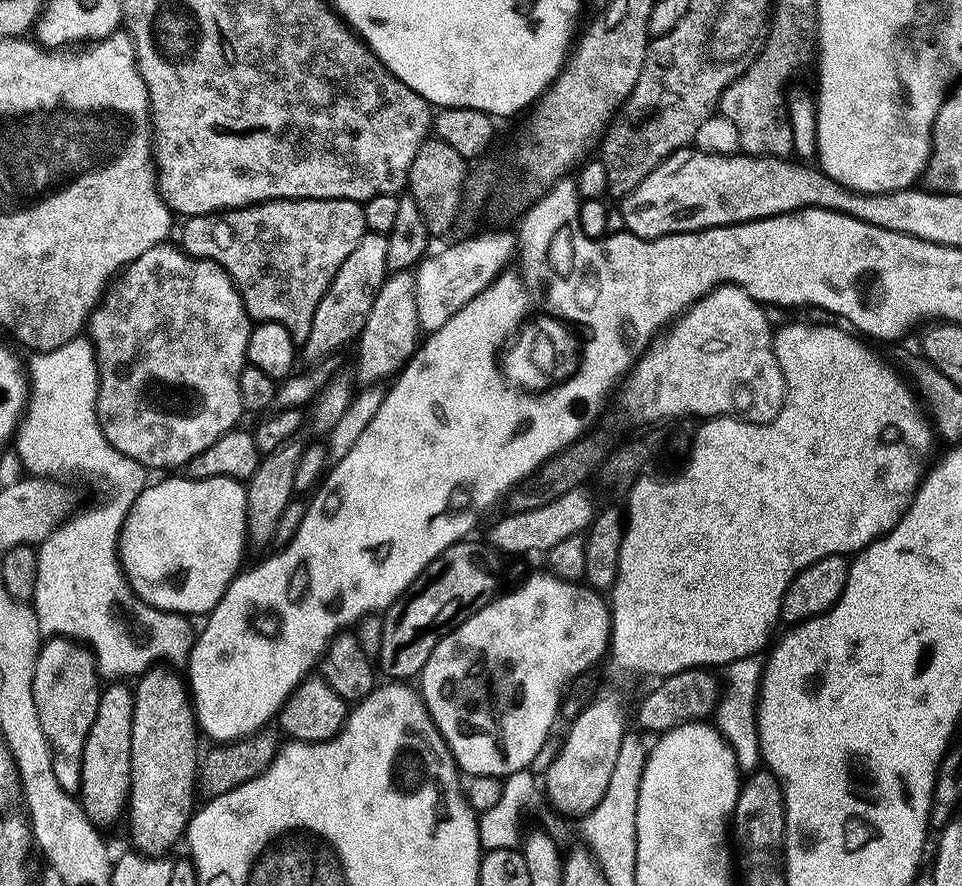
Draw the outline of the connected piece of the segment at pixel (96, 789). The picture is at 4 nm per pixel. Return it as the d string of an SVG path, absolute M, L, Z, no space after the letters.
M112 682L103 689L98 702L98 710L94 714L94 722L90 726L90 734L86 734L86 746L82 754L82 782L79 795L82 797L82 805L85 814L93 824L103 826L112 823L119 815L125 813L130 790L130 730L134 718L133 689L128 688L127 683Z

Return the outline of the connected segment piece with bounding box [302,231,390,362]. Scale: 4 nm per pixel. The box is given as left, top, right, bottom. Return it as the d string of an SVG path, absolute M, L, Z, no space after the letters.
M365 231L362 242L354 246L354 251L338 266L338 274L334 274L334 282L326 290L322 302L318 302L318 310L314 310L314 322L310 322L310 338L302 346L302 356L308 362L324 362L335 354L339 348L355 341L364 328L366 318L374 306L374 298L378 298L378 290L382 290L384 281L390 273L386 266L386 246L388 237L383 232Z

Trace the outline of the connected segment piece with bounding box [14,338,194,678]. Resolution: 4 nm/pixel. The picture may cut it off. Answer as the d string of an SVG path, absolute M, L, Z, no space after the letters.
M77 338L58 346L58 350L37 352L26 364L28 381L28 402L14 437L19 467L32 478L64 478L60 476L85 476L100 488L108 491L108 497L101 504L85 512L69 515L38 546L36 565L38 578L31 603L38 618L38 626L45 637L66 636L79 640L96 657L96 670L101 677L139 677L148 668L163 662L168 666L180 666L188 659L194 643L193 621L179 612L163 612L140 600L124 577L120 566L118 545L120 531L128 516L130 506L137 494L146 487L146 469L143 464L126 458L106 438L96 417L96 399L100 389L100 375L96 372L96 350L90 340Z

